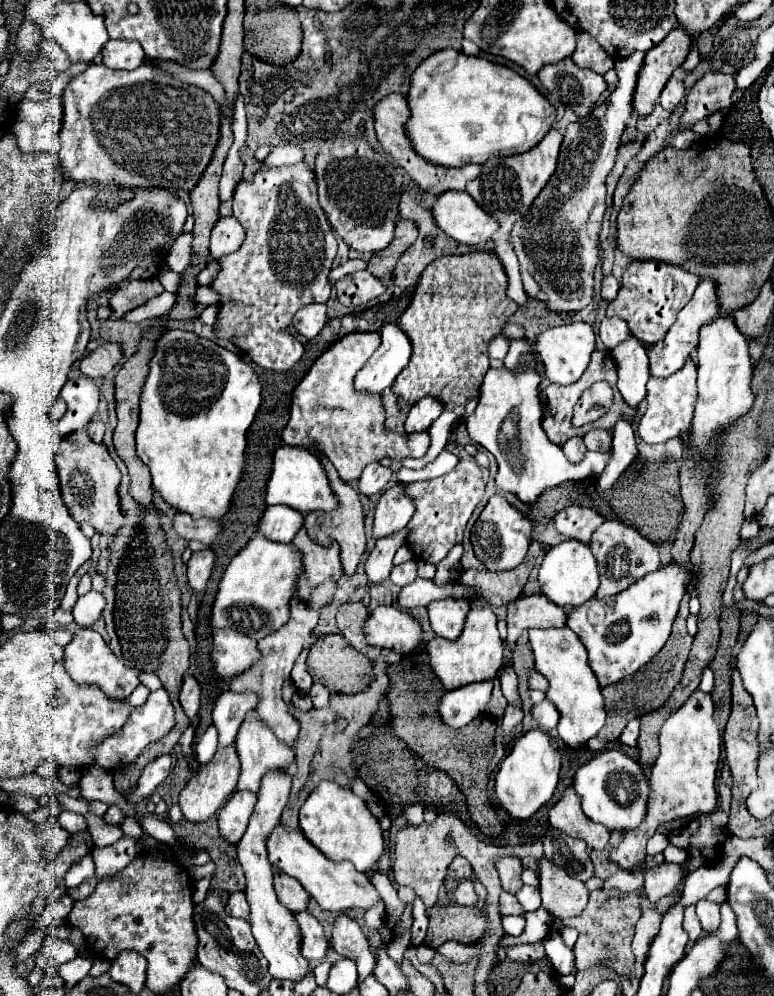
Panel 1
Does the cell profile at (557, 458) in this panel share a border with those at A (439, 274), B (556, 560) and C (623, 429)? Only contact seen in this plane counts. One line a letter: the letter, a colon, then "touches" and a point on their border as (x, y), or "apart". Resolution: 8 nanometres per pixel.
A: touches (482, 380)
B: apart
C: touches (607, 464)

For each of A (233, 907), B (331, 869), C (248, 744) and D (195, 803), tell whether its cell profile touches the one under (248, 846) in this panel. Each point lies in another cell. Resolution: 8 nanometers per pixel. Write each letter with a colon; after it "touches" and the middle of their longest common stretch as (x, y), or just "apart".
A: touches (248, 904)
B: touches (267, 846)
C: touches (268, 775)
D: apart

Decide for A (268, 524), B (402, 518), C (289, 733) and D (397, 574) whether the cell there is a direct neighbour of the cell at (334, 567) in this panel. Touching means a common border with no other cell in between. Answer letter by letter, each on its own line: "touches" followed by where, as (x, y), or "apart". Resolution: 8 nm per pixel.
A: touches (296, 533)
B: apart
C: touches (313, 588)
D: apart

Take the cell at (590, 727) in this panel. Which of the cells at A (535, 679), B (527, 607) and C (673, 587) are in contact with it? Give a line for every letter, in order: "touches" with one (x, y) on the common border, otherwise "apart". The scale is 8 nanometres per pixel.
A: touches (542, 676)
B: touches (546, 627)
C: touches (587, 654)

